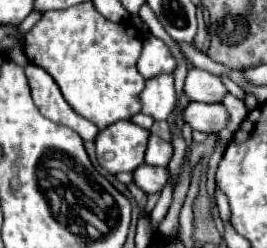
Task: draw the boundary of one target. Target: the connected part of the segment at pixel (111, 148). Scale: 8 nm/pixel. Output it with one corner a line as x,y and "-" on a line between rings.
118,121
102,129
94,141
98,163
112,175
134,171
144,163
148,131
132,121

